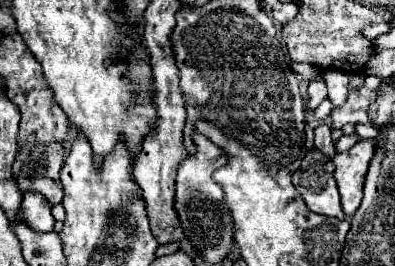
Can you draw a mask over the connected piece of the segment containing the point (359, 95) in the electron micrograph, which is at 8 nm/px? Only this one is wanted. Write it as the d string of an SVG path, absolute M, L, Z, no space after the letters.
M364 74L350 76L350 96L342 108L332 110L332 126L342 128L344 124L370 124L368 110L376 100L376 94L364 86Z

